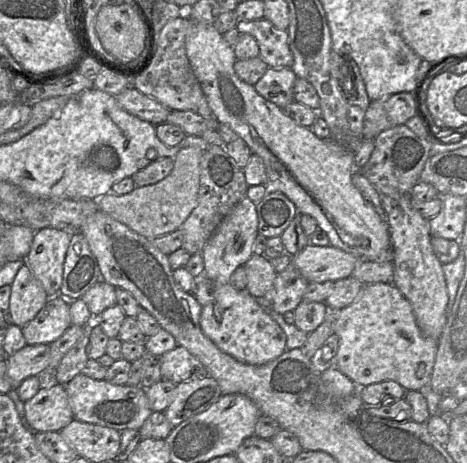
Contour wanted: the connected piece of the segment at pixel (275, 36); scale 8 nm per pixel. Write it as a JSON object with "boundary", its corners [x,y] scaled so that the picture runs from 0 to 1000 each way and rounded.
{"boundary":[[[561,39],[540,45],[510,43],[505,63],[514,73],[529,71],[546,82],[555,97],[557,123],[574,145],[617,145],[627,140],[627,117],[619,102],[619,76],[615,65],[591,60],[576,43]]]}

